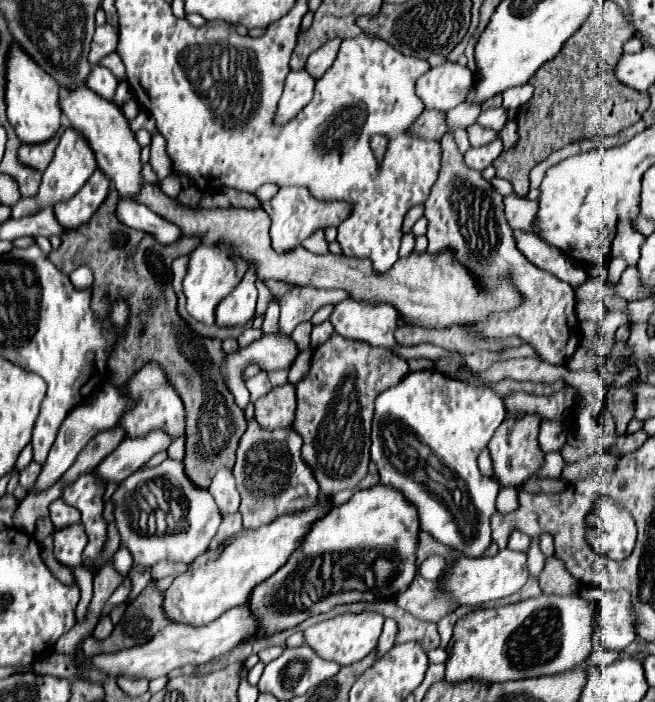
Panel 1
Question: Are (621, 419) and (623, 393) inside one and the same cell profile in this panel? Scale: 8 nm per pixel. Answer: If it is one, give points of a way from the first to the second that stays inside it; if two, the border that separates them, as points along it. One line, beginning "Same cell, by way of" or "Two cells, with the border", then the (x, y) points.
Same cell, by way of (625, 406)

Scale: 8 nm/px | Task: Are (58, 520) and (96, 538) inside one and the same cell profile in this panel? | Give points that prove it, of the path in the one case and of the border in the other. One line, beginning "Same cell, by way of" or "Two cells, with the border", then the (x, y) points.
Two cells, with the border (62, 497), (64, 499), (64, 502), (67, 502), (70, 506), (73, 506), (74, 508), (77, 508), (80, 511), (80, 523)

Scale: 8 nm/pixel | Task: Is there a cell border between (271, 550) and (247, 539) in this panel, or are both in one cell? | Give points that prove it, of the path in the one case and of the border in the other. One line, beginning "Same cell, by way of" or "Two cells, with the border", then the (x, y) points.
Same cell, by way of (258, 549)

